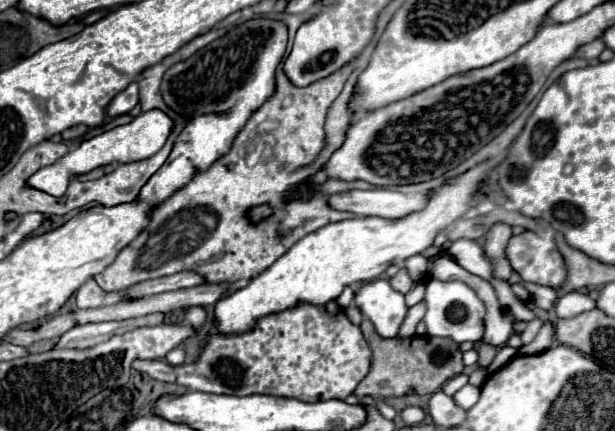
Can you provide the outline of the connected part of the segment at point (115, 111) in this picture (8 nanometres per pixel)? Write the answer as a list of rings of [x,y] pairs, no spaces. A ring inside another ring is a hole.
[[[132,82],[128,88],[124,88],[108,106],[108,116],[116,118],[122,114],[128,114],[138,104],[138,84]]]

